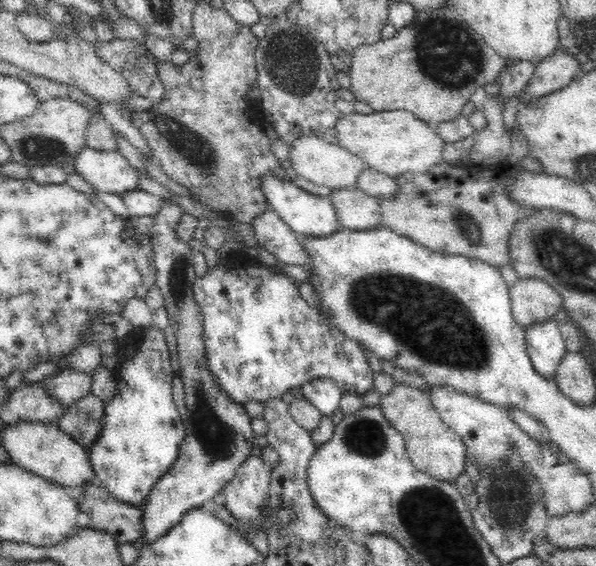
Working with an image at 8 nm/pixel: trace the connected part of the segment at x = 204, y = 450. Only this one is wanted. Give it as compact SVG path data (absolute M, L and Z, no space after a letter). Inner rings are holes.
M162 199L161 208L154 216L151 230L154 250L156 286L163 296L164 309L168 311L170 324L176 324L175 340L179 360L180 378L184 386L187 418L184 420L186 435L180 444L179 454L171 468L149 491L141 509L143 514L143 539L149 545L167 534L185 514L202 507L207 500L219 493L243 465L255 444L251 432L251 418L243 410L243 404L233 401L221 385L217 385L205 360L202 344L202 314L194 299L193 285L196 280L193 249L177 237L183 209L175 202Z

